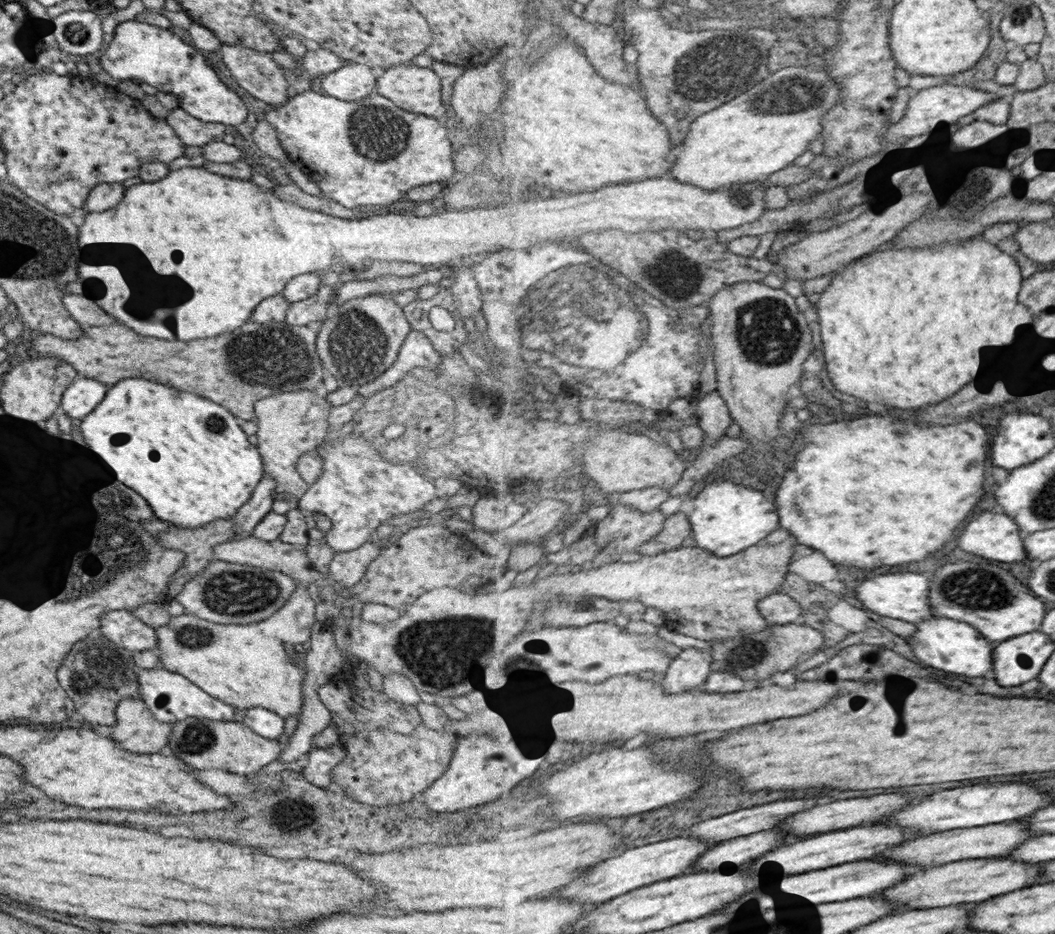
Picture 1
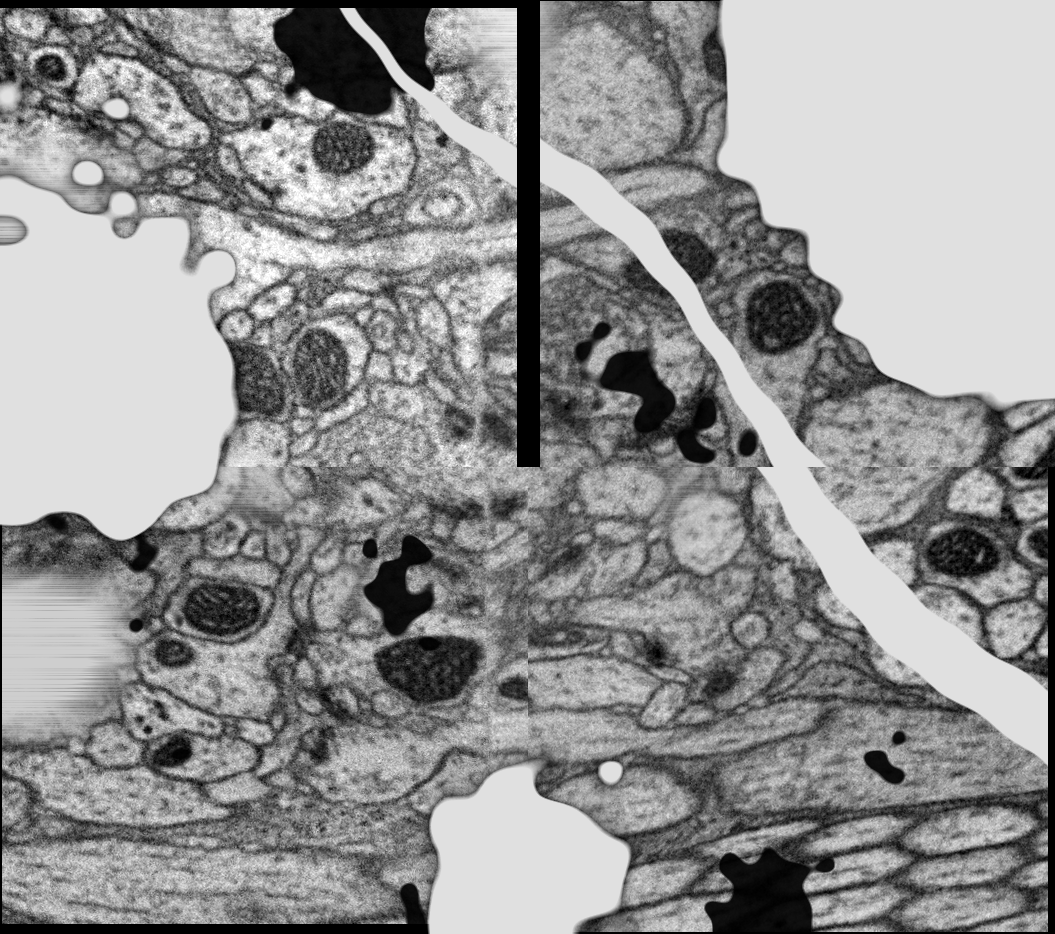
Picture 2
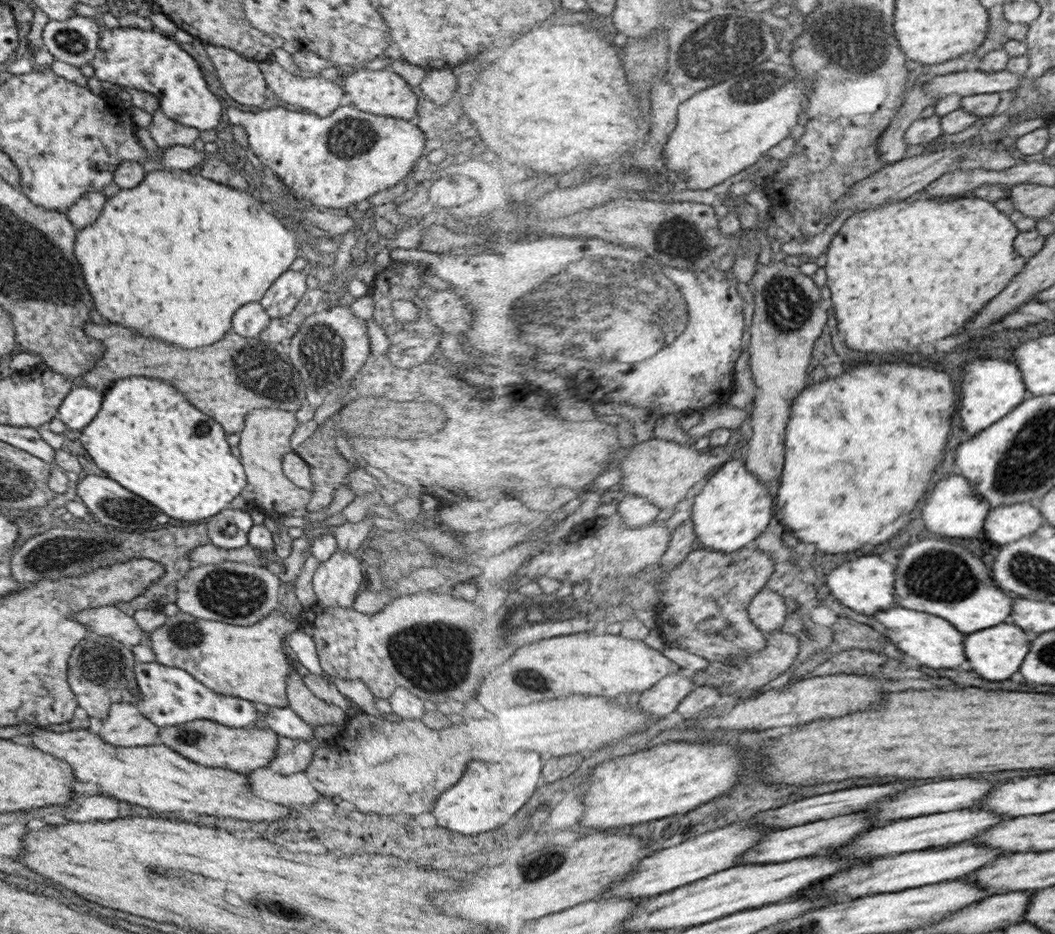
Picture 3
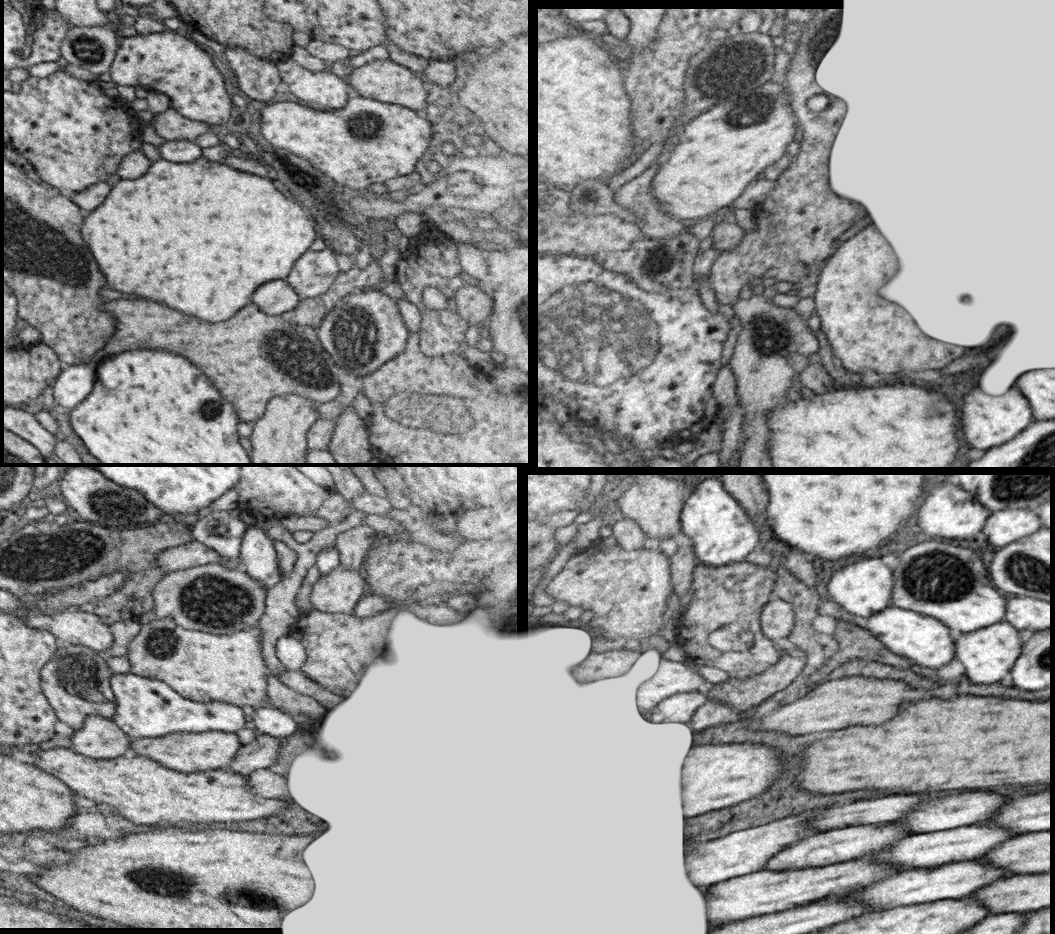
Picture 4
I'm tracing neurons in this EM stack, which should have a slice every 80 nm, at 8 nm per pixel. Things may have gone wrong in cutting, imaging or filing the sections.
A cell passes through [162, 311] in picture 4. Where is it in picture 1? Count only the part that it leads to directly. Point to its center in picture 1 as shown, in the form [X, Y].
[234, 371]

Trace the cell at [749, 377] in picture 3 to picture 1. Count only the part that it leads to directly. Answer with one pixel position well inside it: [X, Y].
[713, 412]

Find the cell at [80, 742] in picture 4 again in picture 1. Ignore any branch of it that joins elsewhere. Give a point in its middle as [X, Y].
[136, 729]

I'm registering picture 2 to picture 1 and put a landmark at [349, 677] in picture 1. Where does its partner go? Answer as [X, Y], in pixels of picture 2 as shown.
[334, 688]

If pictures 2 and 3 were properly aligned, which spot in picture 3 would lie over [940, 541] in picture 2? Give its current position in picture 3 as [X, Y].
[922, 566]

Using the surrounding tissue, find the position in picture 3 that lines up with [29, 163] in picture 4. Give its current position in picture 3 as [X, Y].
[19, 170]

